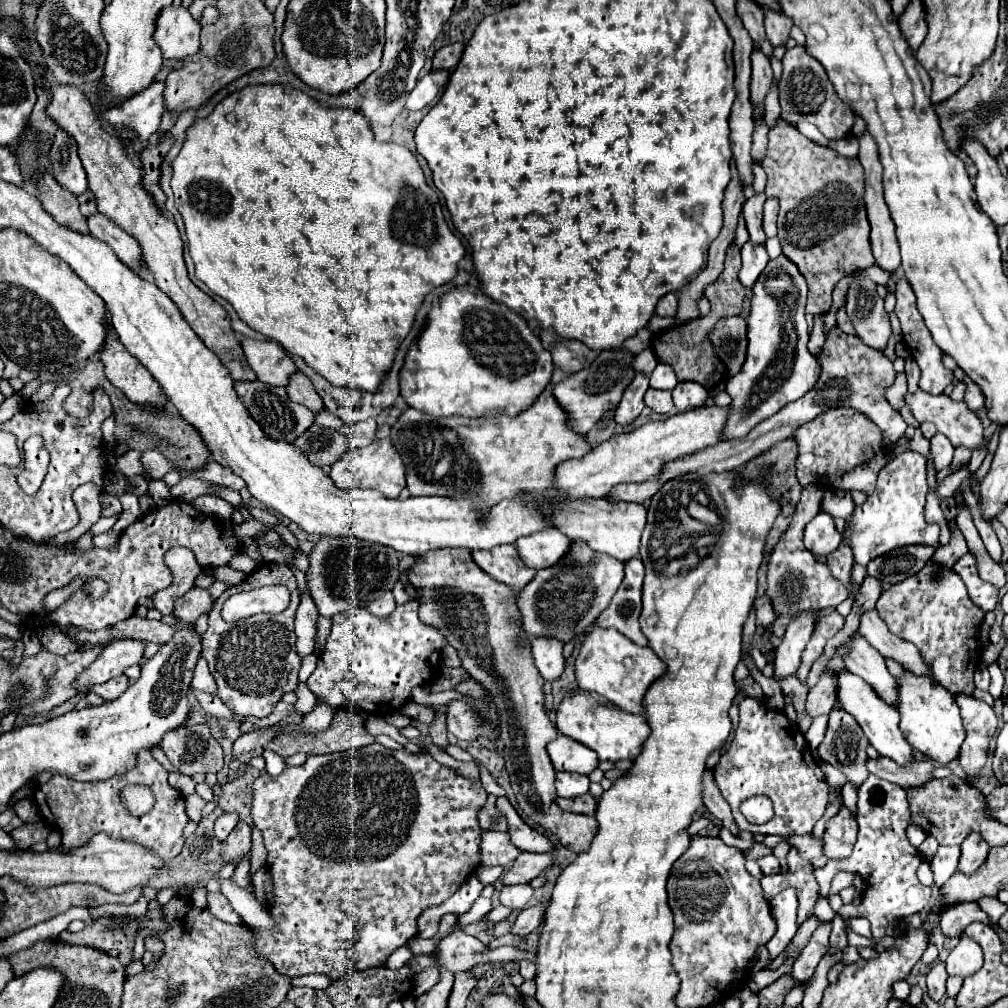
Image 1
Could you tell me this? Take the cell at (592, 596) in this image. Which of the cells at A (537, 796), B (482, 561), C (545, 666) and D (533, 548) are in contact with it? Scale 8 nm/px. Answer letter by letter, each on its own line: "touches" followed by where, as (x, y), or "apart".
A: touches (521, 617)
B: touches (528, 582)
C: touches (549, 637)
D: touches (558, 560)

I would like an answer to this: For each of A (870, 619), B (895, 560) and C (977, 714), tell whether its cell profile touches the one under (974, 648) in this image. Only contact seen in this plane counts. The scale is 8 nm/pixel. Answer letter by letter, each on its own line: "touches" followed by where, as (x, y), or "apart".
A: touches (905, 640)
B: touches (909, 575)
C: touches (963, 691)

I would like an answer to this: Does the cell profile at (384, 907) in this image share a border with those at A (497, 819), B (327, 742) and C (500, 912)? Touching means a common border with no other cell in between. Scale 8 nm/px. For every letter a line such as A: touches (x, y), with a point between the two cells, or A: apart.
A: touches (479, 811)
B: touches (342, 750)
C: apart

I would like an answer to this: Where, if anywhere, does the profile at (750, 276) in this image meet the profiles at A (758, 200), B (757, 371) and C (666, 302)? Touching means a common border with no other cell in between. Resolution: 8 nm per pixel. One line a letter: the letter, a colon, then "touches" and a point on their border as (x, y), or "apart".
A: touches (756, 242)
B: touches (760, 274)
C: apart

